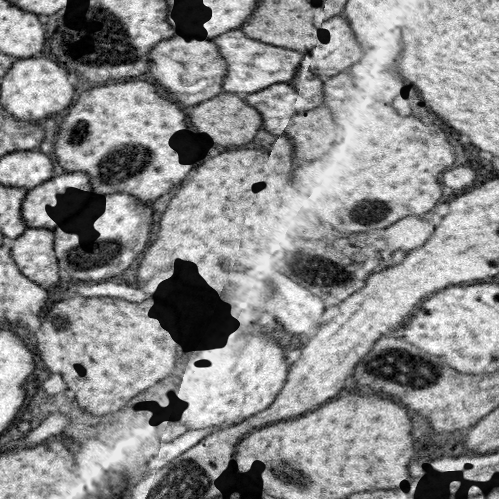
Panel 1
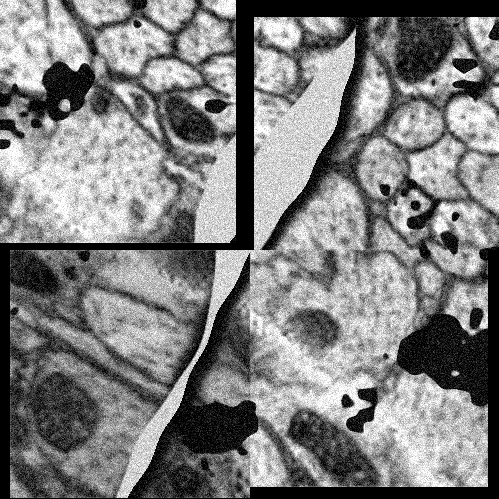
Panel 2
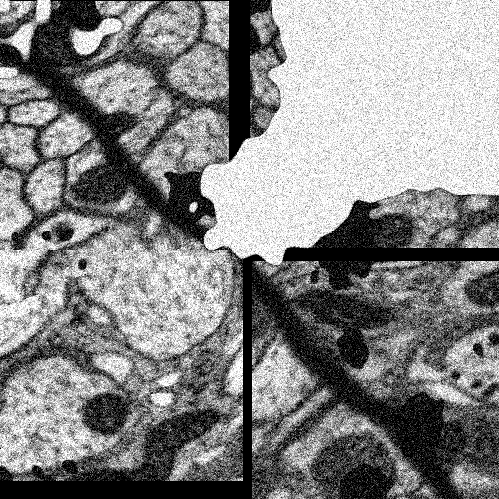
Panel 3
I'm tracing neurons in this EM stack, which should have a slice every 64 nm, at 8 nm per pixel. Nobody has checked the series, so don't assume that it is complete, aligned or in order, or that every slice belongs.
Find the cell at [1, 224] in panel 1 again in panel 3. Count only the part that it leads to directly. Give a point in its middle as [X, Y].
[13, 142]

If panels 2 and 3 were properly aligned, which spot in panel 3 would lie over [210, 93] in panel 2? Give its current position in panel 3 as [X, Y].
[74, 160]

